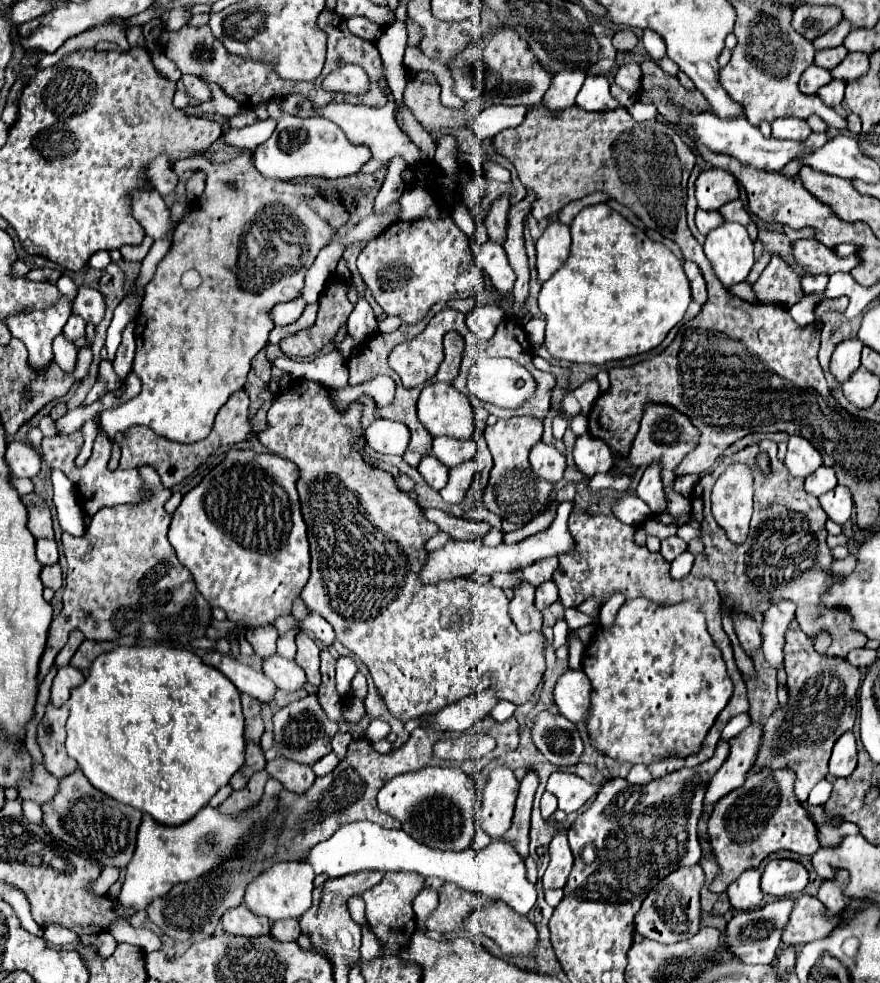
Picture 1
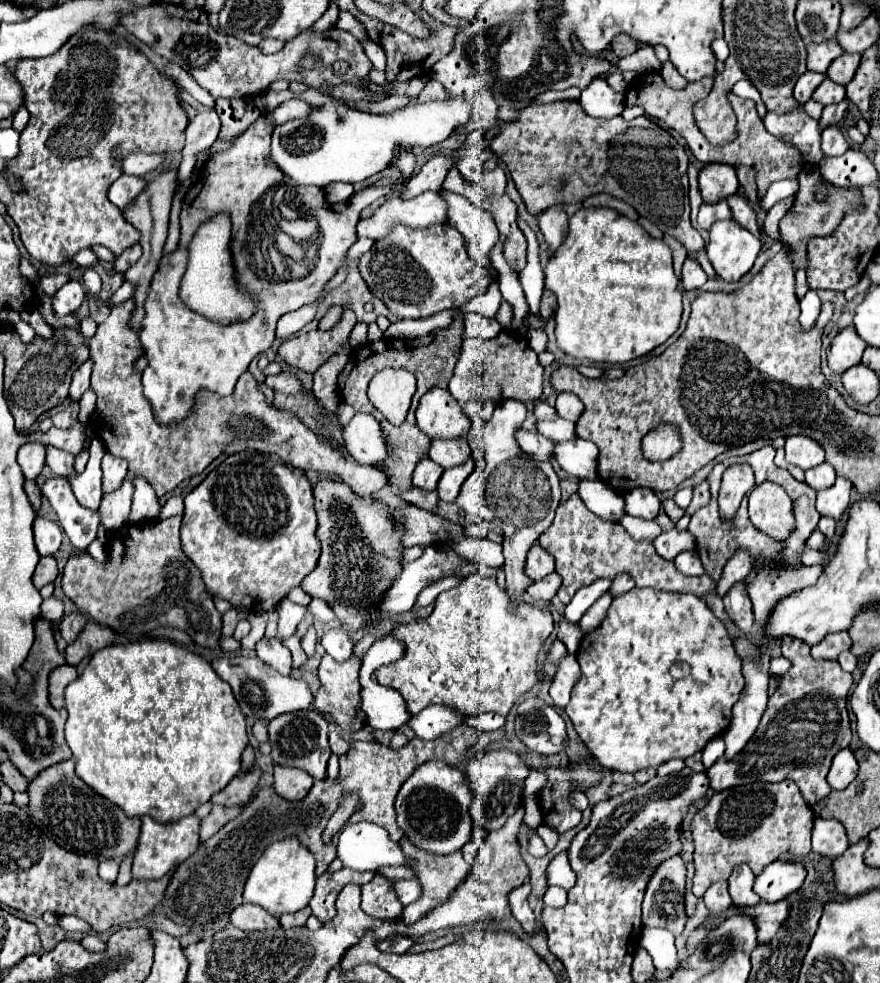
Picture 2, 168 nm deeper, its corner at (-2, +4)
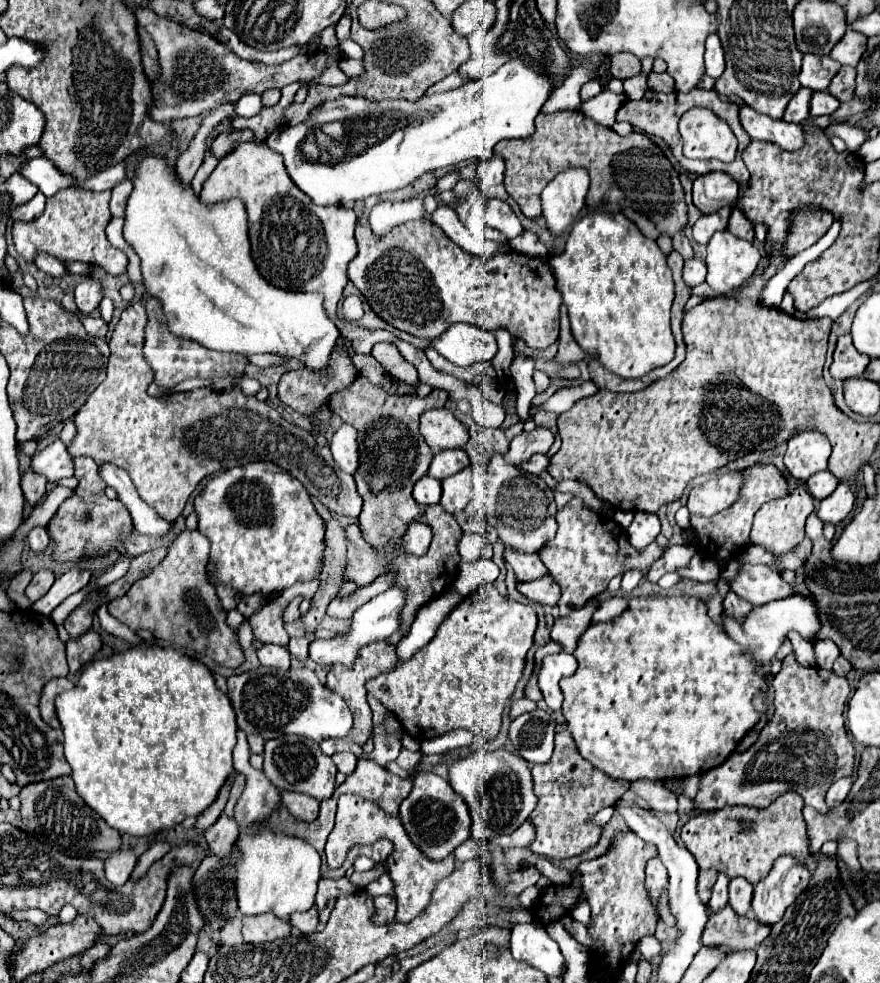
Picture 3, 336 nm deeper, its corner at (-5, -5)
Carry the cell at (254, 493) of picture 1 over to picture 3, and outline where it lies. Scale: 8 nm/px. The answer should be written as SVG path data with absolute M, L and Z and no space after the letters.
M271 462L235 466L211 478L207 486L197 494L195 510L199 516L199 532L205 534L211 542L209 560L215 562L215 578L223 584L231 584L243 596L257 592L279 594L295 582L307 582L315 578L321 568L321 554L325 548L323 520L315 512L303 484Z

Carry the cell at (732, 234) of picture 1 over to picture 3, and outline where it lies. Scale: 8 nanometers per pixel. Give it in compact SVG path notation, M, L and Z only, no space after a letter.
M729 230L717 232L707 244L707 284L719 292L729 294L741 288L761 260L759 250Z

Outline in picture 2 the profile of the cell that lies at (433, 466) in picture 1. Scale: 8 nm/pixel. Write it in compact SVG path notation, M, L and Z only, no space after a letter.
M430 457L422 459L414 471L414 485L422 487L422 489L436 489L438 481L442 477L444 469L438 467L438 463L434 463Z

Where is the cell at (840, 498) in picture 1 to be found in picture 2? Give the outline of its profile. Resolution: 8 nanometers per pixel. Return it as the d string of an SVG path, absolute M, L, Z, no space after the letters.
M838 477L830 489L818 491L816 509L820 511L820 515L826 515L826 517L840 521L842 515L850 507L850 491L852 491L852 483Z

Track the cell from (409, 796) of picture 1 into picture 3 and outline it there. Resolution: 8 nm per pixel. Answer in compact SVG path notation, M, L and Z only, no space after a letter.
M419 772L413 778L411 794L401 802L399 816L413 844L431 860L447 858L471 836L471 816L467 812L467 804L453 792L445 778L439 778L433 772Z

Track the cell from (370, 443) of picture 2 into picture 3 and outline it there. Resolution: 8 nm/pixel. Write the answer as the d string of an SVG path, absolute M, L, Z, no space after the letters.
M343 424L329 440L329 448L333 454L335 464L347 472L353 474L359 466L359 444L357 444L357 430L349 424Z

